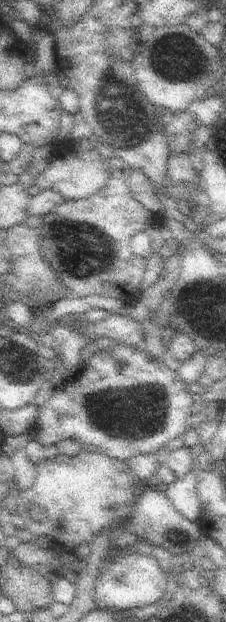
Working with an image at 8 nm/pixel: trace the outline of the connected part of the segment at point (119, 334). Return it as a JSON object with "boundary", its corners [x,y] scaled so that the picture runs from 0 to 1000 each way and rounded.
{"boundary":[[[491,505],[491,508],[473,508],[473,514],[412,518],[412,521],[403,518],[341,521],[341,514],[332,514],[332,527],[358,531],[403,547],[447,540],[447,543],[518,547],[518,553],[562,553],[562,556],[597,556],[597,559],[615,559],[615,553],[633,553],[633,543],[642,543],[642,537],[633,537],[642,531],[606,514],[518,508],[518,505]]]}

